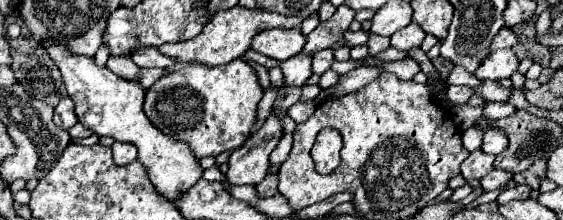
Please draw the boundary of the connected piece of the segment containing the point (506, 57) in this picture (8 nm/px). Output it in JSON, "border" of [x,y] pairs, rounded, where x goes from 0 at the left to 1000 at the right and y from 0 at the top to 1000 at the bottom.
{"border":[[[899,218],[870,236],[842,336],[853,364],[892,364],[906,355],[917,318],[920,318],[920,264],[906,218]]]}

